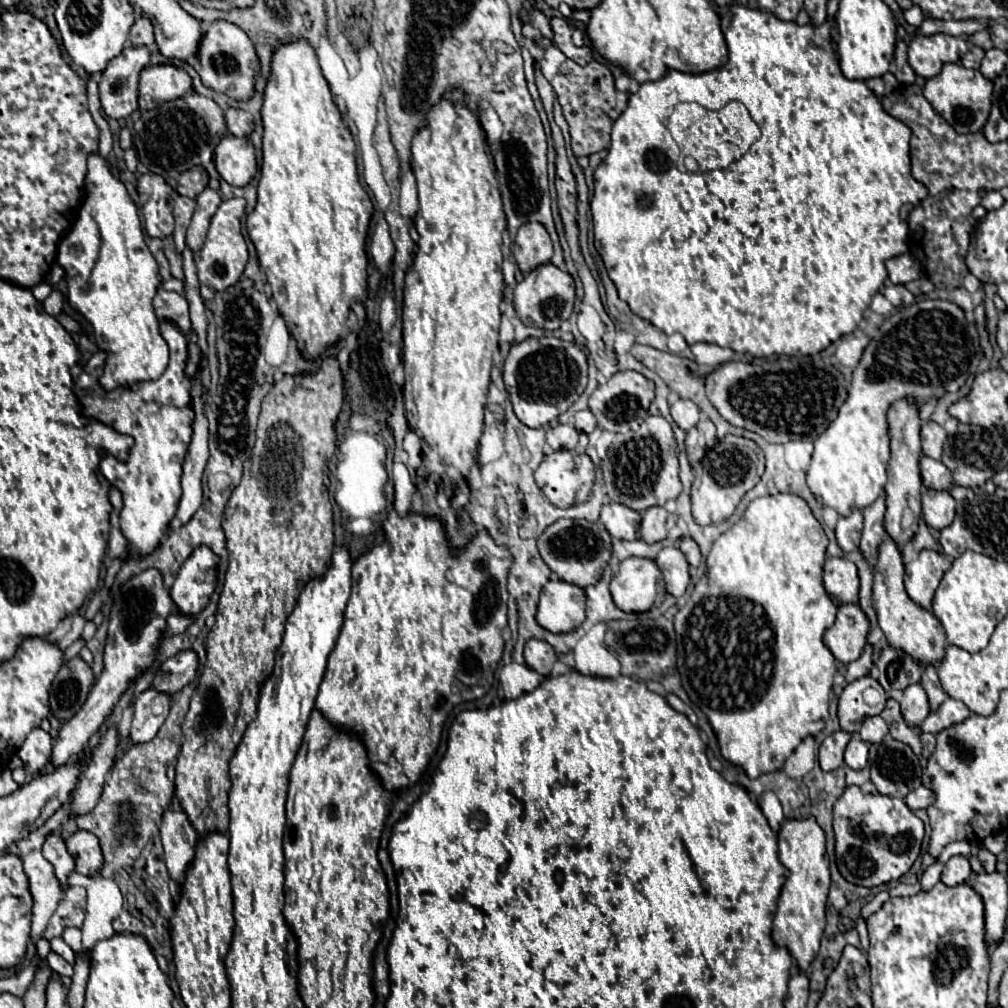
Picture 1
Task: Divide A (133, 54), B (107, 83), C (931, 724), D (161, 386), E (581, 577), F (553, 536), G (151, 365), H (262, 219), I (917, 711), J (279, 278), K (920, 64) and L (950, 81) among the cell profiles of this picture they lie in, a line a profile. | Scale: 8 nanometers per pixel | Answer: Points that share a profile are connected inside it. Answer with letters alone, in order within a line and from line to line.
A B
C
D
E F
G
H J
I
K
L

